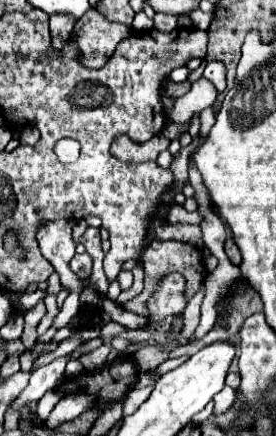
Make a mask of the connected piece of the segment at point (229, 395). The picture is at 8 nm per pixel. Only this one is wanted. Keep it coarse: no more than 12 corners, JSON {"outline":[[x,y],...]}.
{"outline":[[223,387],[215,397],[215,413],[227,411],[235,401],[235,389]]}

